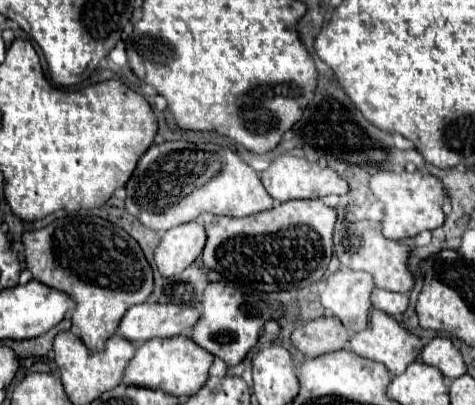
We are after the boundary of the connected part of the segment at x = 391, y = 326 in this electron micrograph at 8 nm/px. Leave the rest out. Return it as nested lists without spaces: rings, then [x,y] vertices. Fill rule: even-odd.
[[[371,309],[369,327],[359,331],[357,335],[353,335],[347,345],[349,351],[353,351],[361,357],[381,361],[393,375],[403,373],[407,369],[407,365],[411,365],[419,357],[421,347],[423,347],[423,341],[417,335],[409,333],[397,319],[393,319],[391,315],[385,315],[385,311],[379,311],[379,309]]]

